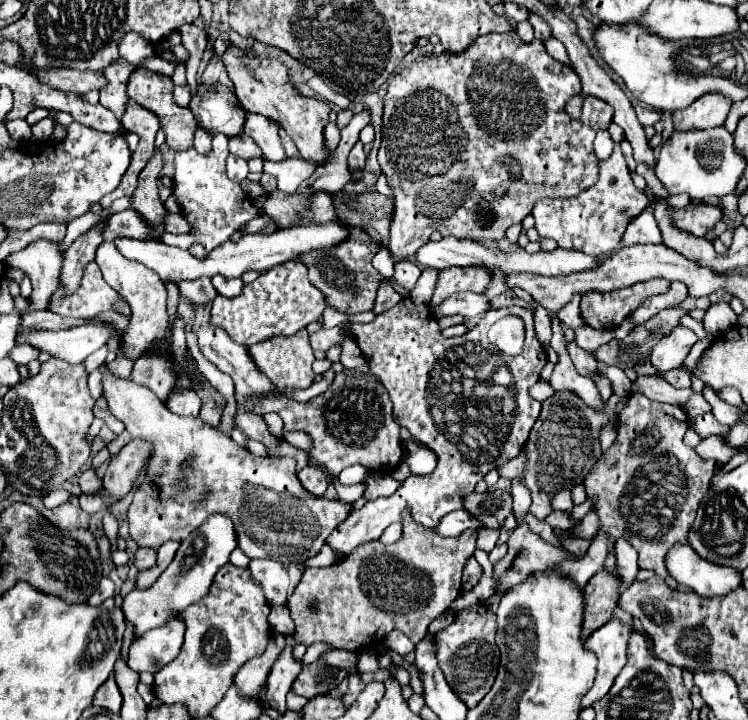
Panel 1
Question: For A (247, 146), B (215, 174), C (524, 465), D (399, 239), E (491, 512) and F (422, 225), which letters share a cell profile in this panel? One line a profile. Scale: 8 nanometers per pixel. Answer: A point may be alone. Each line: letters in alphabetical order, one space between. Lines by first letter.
A
B
C
D F
E

